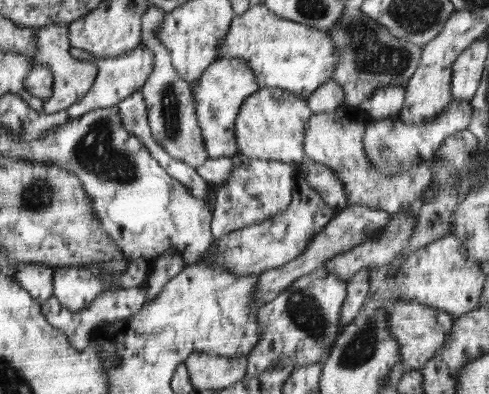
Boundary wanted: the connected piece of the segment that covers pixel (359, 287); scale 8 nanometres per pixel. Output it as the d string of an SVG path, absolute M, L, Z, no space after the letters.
M362 267L345 280L345 298L342 304L340 320L338 320L338 334L342 333L342 329L350 321L354 321L354 317L358 315L358 310L368 297L369 268Z

